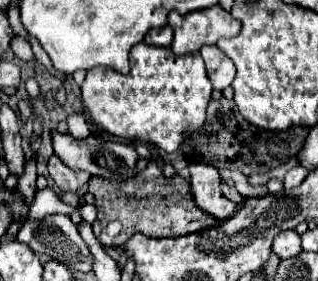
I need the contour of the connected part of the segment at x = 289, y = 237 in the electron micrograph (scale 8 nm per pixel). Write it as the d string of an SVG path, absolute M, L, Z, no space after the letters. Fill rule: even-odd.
M281 231L273 241L273 253L281 259L289 259L301 253L299 233L297 231Z

